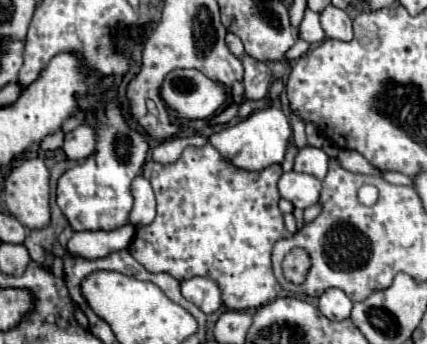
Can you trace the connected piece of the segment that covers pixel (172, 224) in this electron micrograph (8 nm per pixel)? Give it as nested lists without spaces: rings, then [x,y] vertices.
[[[204,145],[186,147],[180,159],[170,165],[150,161],[144,165],[142,175],[150,181],[158,207],[156,219],[146,227],[138,227],[134,243],[128,247],[138,263],[152,273],[168,273],[178,281],[192,279],[196,275],[210,277],[222,291],[222,303],[236,311],[258,309],[278,297],[280,285],[270,267],[270,251],[278,239],[290,237],[290,231],[284,227],[284,215],[278,209],[280,193],[276,183],[282,175],[280,165],[270,165],[262,171],[234,169],[228,163],[222,163],[222,157],[212,145]]]

